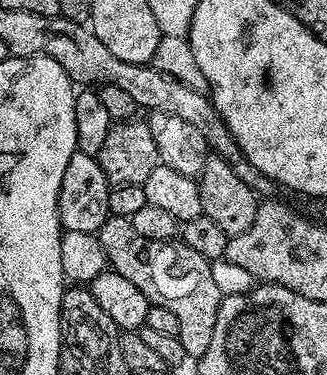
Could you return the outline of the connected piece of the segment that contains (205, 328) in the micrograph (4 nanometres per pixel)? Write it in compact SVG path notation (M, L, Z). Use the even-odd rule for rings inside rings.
M111 217L96 232L100 245L104 245L107 264L120 277L132 281L140 293L155 307L170 310L178 322L178 340L184 345L187 357L202 355L212 345L212 331L216 329L216 313L223 296L212 281L211 260L200 257L196 249L181 241L148 241L132 229L129 219Z

